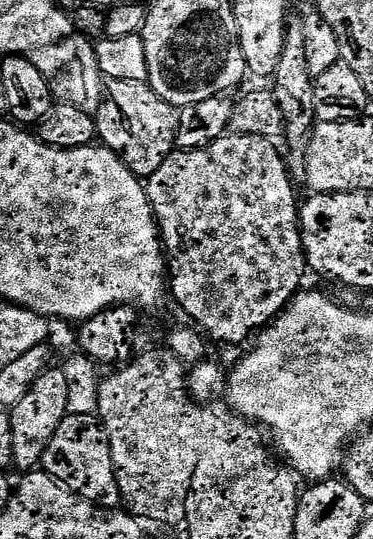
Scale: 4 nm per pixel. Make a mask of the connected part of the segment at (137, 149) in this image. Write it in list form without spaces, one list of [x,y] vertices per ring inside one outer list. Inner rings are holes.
[[[123,80],[109,81],[105,89],[106,105],[102,108],[103,124],[100,124],[101,143],[117,152],[135,176],[148,178],[164,166],[164,162],[175,151],[178,139],[179,113],[174,105],[162,99],[147,81],[124,82]]]

